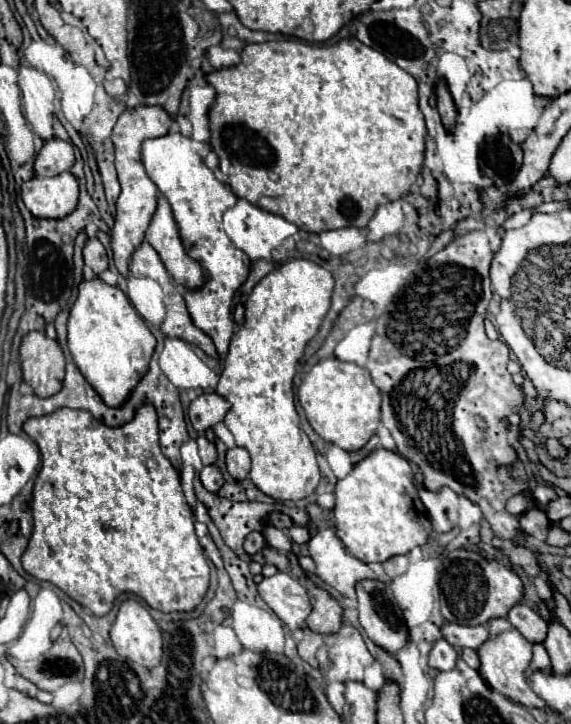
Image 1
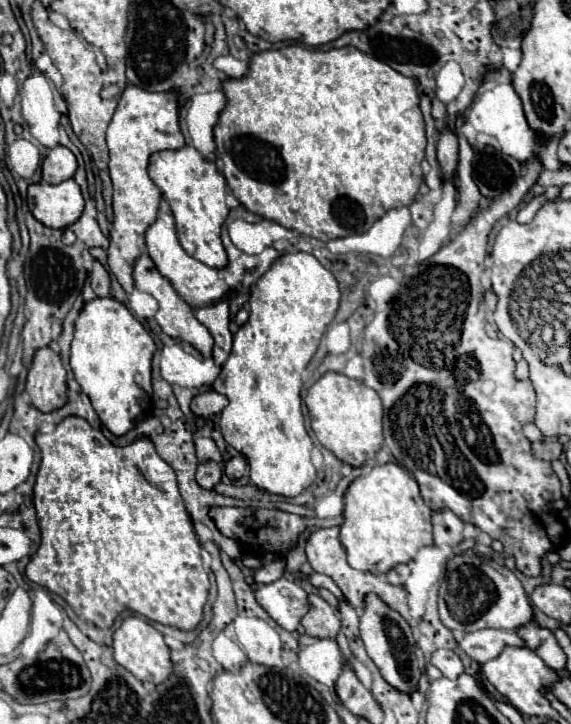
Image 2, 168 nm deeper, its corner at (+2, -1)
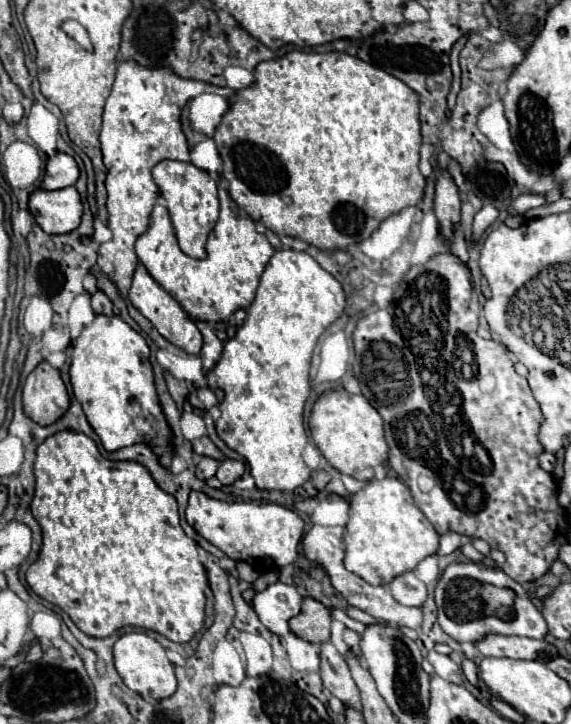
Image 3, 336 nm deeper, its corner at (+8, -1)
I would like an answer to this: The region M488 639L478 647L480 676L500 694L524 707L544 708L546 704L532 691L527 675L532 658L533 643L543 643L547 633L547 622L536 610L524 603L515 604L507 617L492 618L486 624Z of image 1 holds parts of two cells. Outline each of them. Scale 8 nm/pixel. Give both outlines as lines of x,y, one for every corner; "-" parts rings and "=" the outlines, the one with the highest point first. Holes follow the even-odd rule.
524,603
515,604
507,615
514,628
531,643
543,643
547,633
547,622
536,610
=
507,617
492,618
486,624
489,632
488,639
478,647
478,658
480,659
480,676
500,694
506,698
523,705
524,707
544,708
546,704
535,692
532,691
527,675
532,658
533,643
529,642
514,628

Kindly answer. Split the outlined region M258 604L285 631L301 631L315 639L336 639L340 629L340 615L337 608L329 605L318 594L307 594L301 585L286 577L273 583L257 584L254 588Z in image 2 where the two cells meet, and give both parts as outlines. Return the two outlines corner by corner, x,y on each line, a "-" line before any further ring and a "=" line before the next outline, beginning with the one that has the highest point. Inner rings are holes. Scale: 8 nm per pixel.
283,576
273,583
257,584
254,590
258,604
279,627
288,632
300,630
301,619
309,611
309,594
301,585
=
309,594
308,604
309,611
301,619
301,631
315,639
336,639
341,631
337,608
318,594

